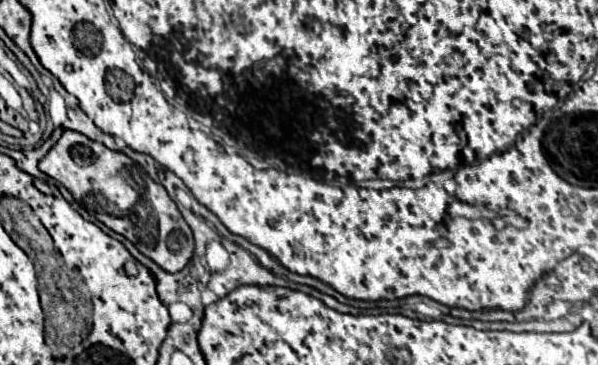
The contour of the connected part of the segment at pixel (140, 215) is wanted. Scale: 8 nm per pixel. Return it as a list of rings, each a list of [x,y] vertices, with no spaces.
[[[65,130],[49,154],[39,162],[39,170],[61,182],[75,202],[93,218],[123,234],[141,254],[151,258],[165,272],[175,274],[191,260],[193,234],[177,210],[177,204],[169,198],[167,190],[153,182],[129,156],[109,150],[75,130]]]

